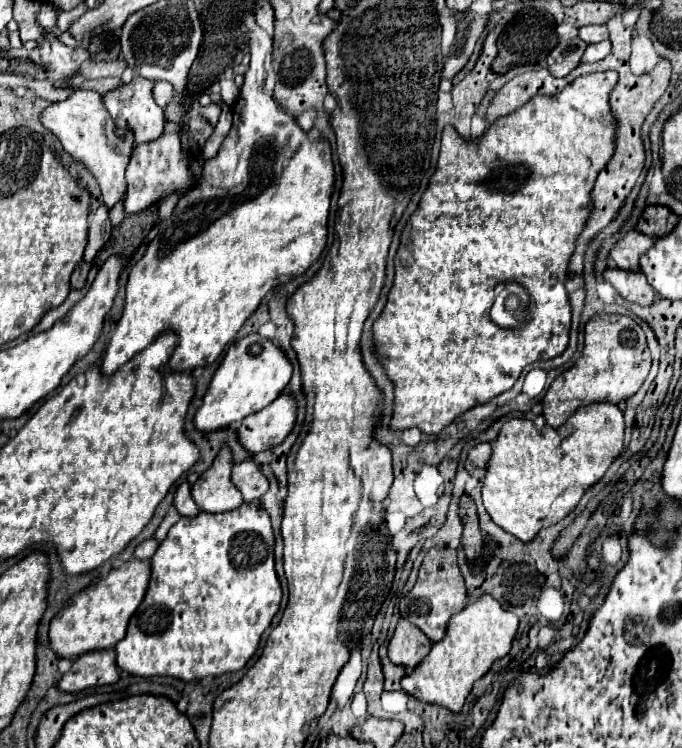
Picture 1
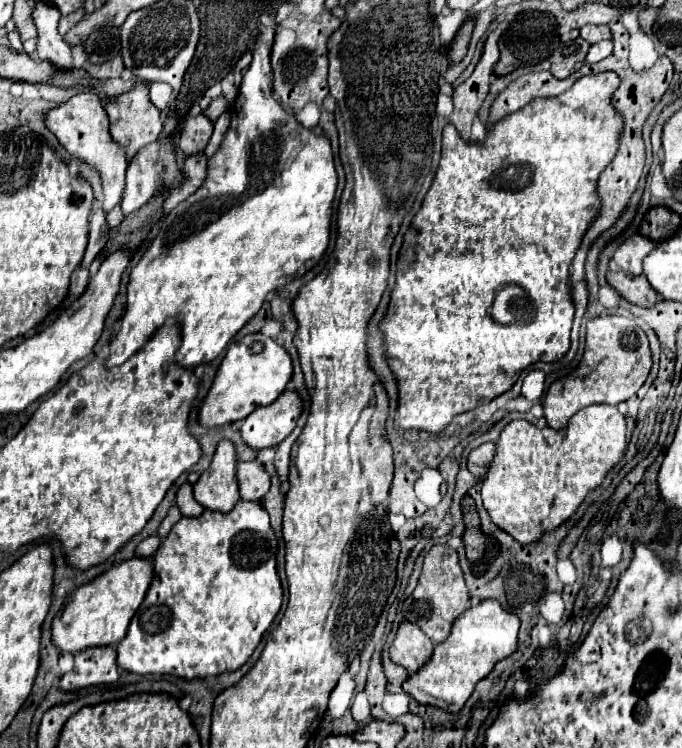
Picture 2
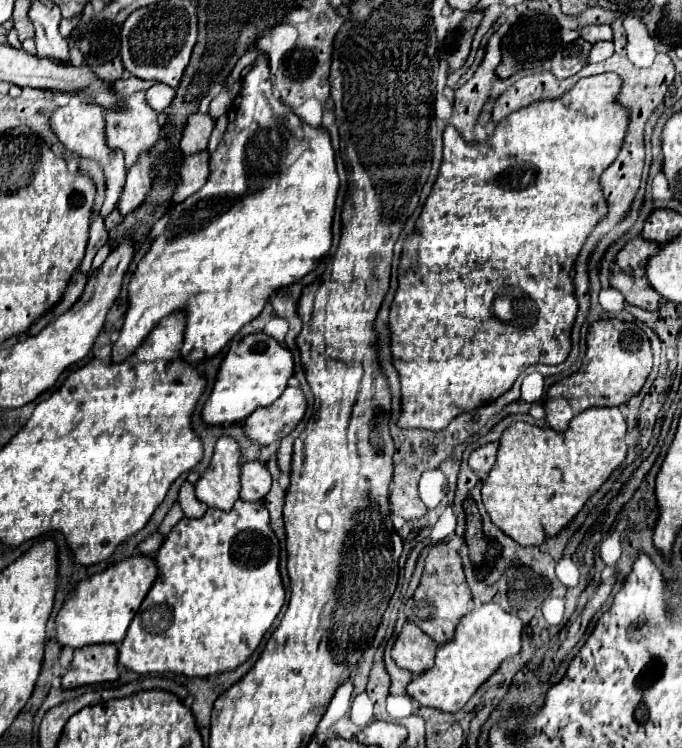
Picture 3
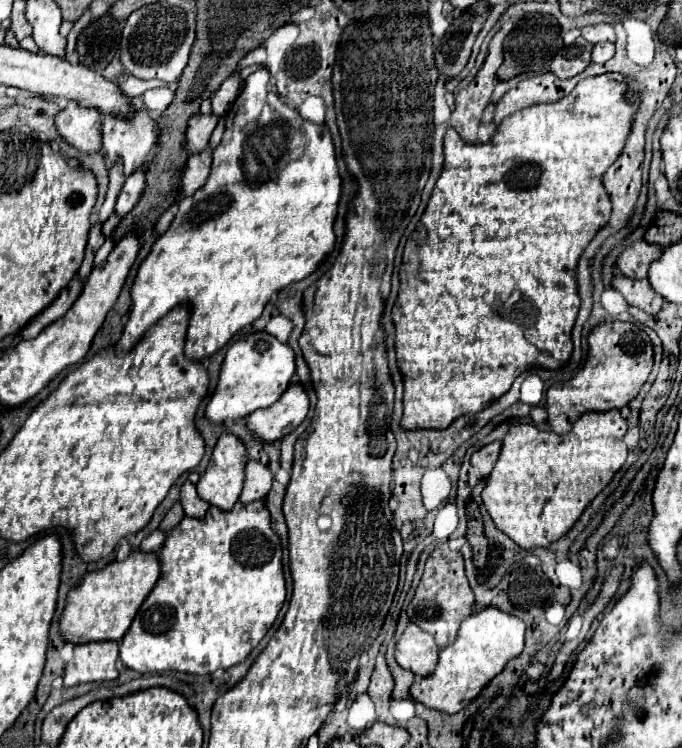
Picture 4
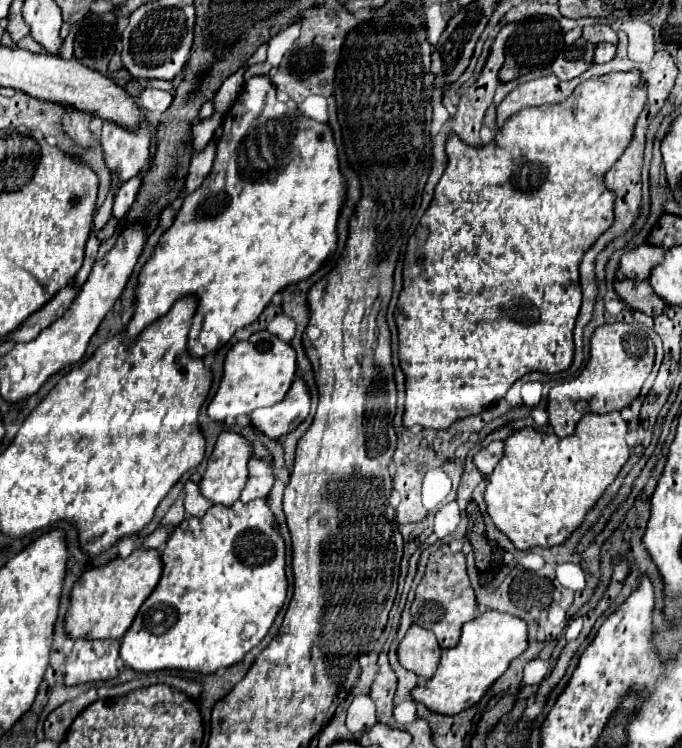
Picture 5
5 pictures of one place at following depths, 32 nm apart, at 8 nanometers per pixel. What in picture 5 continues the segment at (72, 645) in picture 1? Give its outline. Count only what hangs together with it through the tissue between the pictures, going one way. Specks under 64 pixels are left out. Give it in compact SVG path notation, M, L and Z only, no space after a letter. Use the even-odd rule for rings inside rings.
M136 550L128 558L114 558L102 568L94 568L82 574L82 578L74 584L70 594L70 606L64 618L64 632L72 638L92 638L92 640L104 640L104 638L116 638L120 640L126 630L130 628L138 608L142 602L150 596L150 592L156 588L162 574L162 560L156 550Z

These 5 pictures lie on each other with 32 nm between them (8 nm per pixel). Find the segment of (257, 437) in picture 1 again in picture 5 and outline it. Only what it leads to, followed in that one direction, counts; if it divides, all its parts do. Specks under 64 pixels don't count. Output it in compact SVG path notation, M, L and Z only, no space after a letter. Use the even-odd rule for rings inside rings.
M298 378L292 388L286 392L280 404L258 408L250 416L250 426L270 440L278 440L292 432L310 412L310 394L306 382Z

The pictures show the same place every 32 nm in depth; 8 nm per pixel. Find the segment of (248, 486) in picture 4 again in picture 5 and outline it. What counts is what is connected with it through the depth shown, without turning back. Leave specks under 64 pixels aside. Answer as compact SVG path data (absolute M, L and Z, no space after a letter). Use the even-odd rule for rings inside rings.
M252 458L248 462L248 482L244 486L240 500L250 502L256 498L266 498L272 484L274 484L274 472L272 472L270 464L266 464L258 458Z

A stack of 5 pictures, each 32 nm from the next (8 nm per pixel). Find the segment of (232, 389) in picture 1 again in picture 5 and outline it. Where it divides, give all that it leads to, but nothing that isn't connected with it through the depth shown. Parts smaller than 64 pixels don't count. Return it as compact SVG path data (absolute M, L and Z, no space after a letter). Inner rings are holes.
M268 330L254 332L248 340L240 340L228 350L218 392L208 404L210 420L224 422L226 418L252 414L254 408L272 406L280 402L288 392L294 374L296 374L296 352L292 350L292 346L282 342Z

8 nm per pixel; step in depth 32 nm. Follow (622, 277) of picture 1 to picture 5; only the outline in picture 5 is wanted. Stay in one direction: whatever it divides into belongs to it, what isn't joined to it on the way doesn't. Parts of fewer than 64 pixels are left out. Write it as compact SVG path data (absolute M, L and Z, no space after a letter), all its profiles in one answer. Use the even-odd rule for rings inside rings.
M618 278L614 282L614 290L624 298L630 308L636 308L648 316L658 316L664 310L664 300L652 290L648 282L628 286L628 278Z

